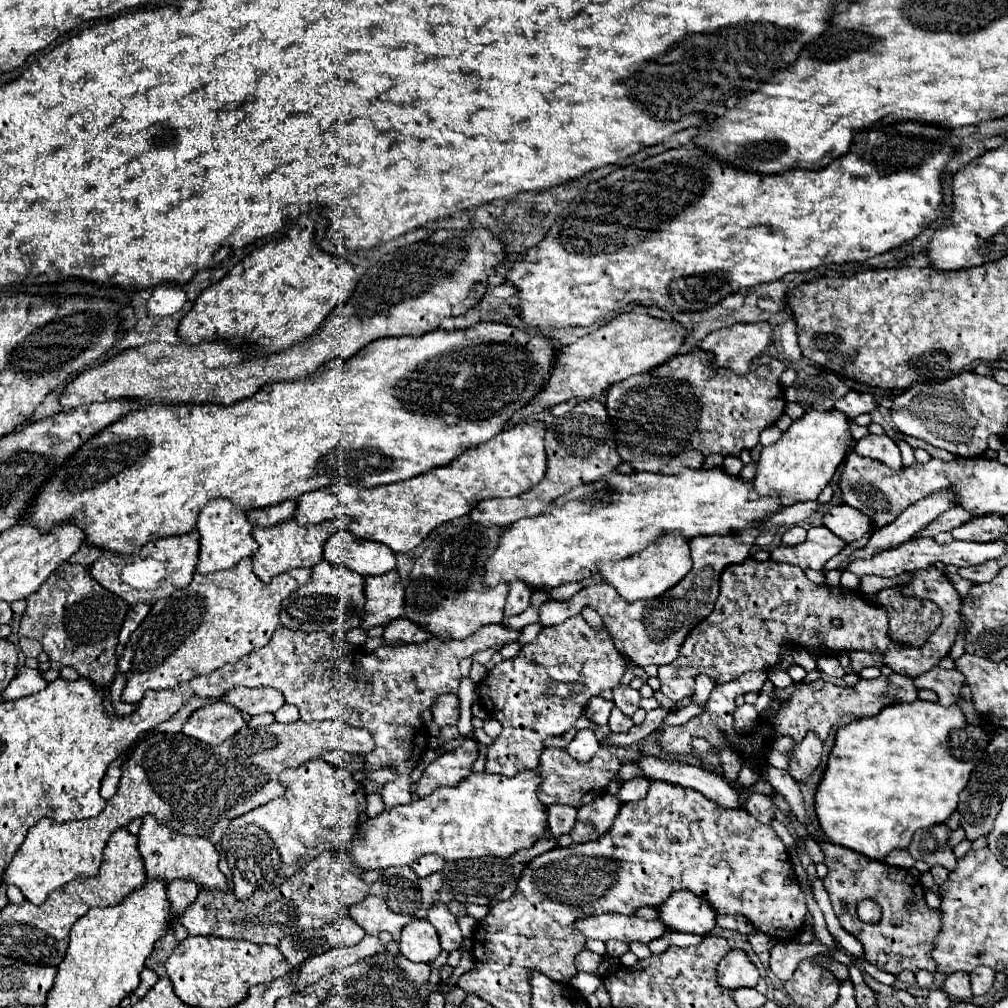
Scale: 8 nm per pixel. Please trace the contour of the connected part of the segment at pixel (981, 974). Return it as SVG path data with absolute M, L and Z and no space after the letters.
M978 966L970 974L970 982L972 982L972 994L984 996L994 984L994 972L988 966Z

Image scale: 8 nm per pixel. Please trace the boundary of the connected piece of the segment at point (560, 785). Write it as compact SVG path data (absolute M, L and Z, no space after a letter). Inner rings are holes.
M546 748L542 752L540 758L540 774L542 774L542 784L538 790L538 798L546 804L566 804L566 806L574 806L580 808L584 804L590 804L596 796L606 792L606 786L610 784L610 780L614 780L620 772L620 758L616 754L612 754L606 748L600 748L596 752L596 756L592 758L592 762L580 764L574 758L570 758L564 750L560 748Z

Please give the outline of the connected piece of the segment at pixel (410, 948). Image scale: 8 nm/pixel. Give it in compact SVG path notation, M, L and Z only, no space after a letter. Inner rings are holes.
M414 918L408 922L408 926L404 926L400 936L400 952L412 962L428 964L436 960L436 956L442 952L442 946L428 920Z

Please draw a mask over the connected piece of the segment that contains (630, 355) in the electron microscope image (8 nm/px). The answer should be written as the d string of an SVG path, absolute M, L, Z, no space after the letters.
M636 306L640 310L634 310L634 312L622 312L618 316L614 316L608 324L600 326L598 330L594 330L592 334L586 334L582 338L578 338L576 342L572 344L566 344L566 346L560 346L558 352L556 352L556 362L552 366L552 374L548 378L548 382L544 384L544 390L540 390L540 394L534 398L542 408L550 408L554 404L560 404L560 402L566 402L570 398L592 398L596 394L602 394L606 392L612 384L620 382L620 380L626 380L628 376L634 376L634 374L644 374L644 372L650 372L654 366L660 366L662 362L670 360L678 348L682 346L682 338L684 338L684 328L676 322L666 322L666 320L658 320L658 318L652 318L648 316L642 308L642 306Z

